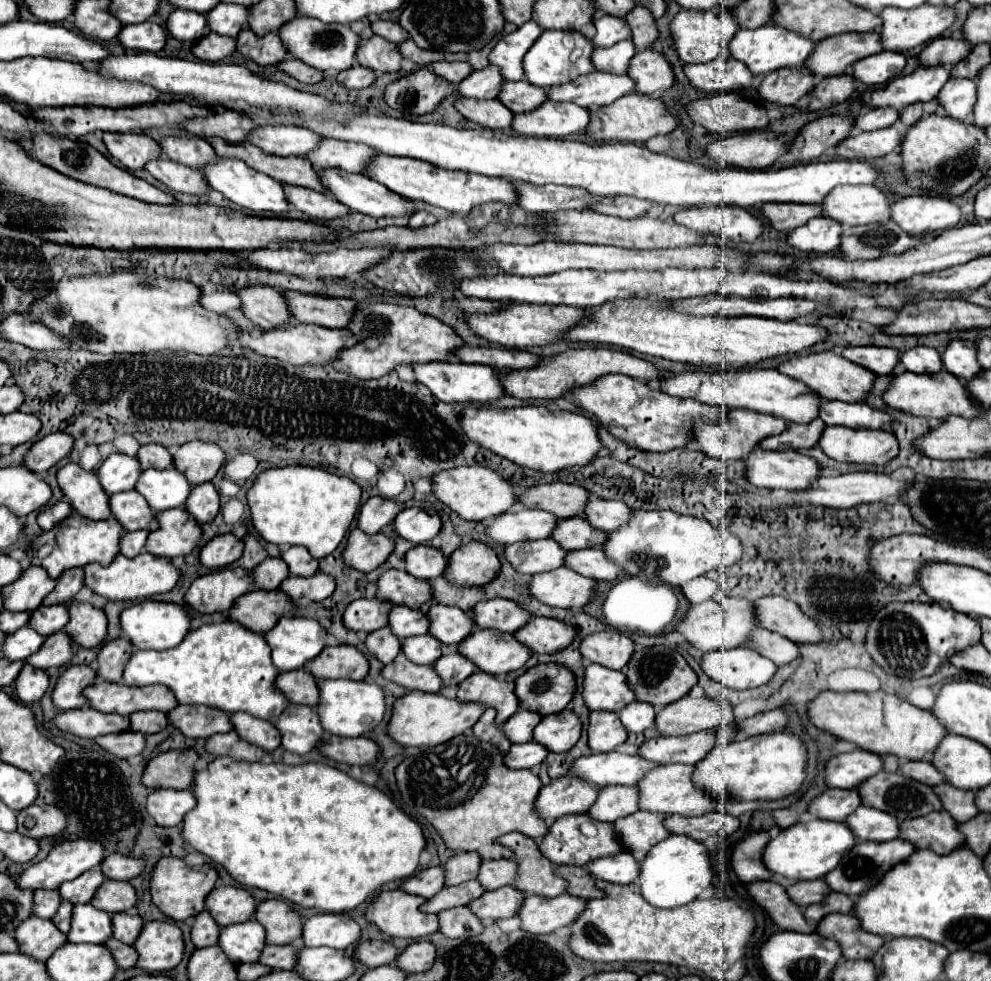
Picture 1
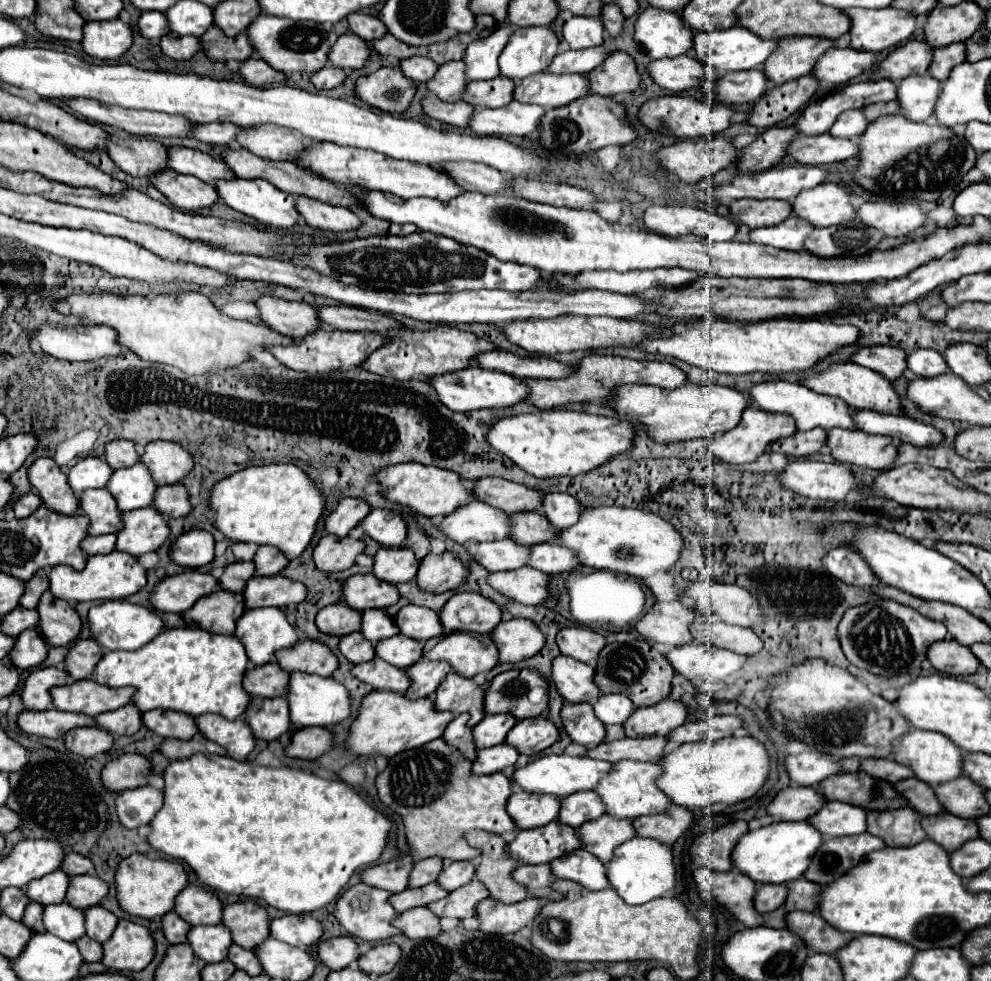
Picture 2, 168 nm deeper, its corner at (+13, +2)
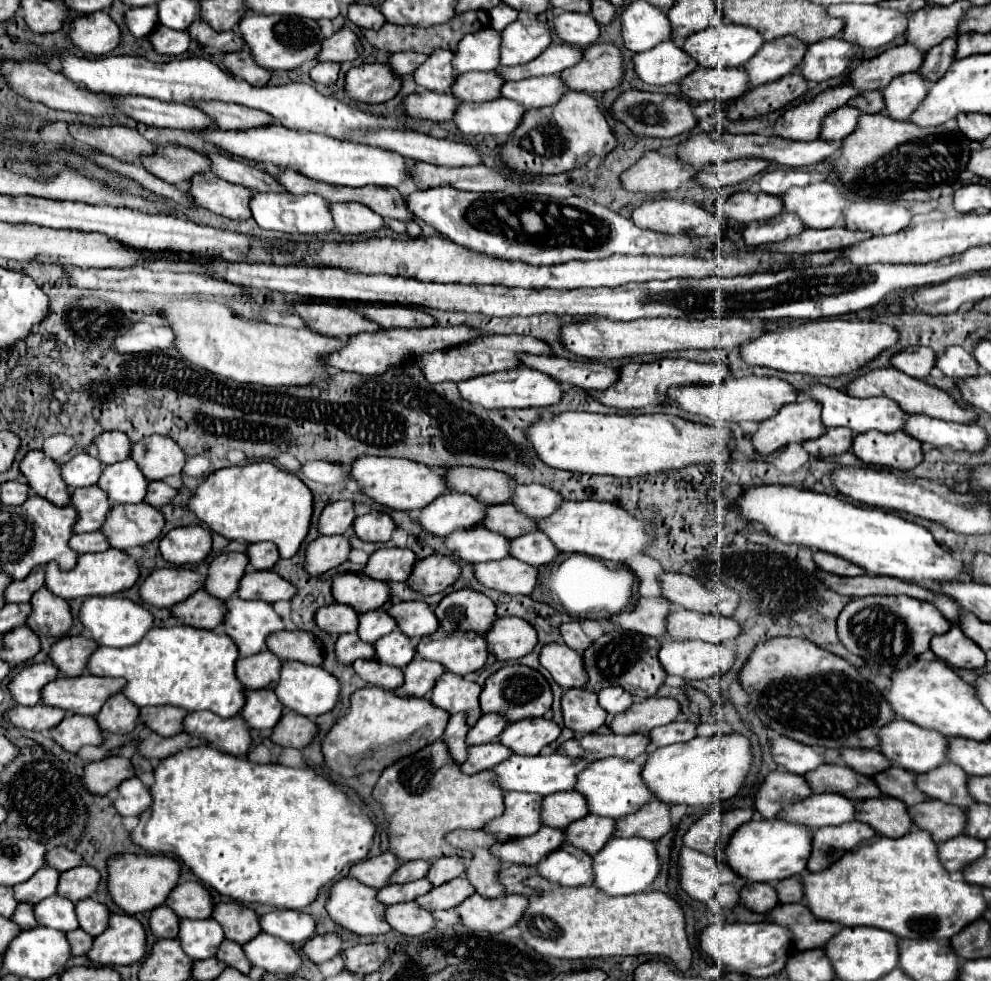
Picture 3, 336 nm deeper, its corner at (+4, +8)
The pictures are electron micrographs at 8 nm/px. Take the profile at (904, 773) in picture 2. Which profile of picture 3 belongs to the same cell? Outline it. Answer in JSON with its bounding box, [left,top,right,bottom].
[839,747,891,777]

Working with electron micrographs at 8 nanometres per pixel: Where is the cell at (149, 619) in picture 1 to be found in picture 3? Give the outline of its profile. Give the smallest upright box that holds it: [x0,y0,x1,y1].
[79,597,153,647]

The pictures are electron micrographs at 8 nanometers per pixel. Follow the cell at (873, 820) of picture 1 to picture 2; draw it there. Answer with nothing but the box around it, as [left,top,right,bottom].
[810,801,868,837]

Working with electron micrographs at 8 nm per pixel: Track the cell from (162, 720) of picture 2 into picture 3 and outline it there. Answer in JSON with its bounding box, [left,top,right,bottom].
[141,707,185,737]

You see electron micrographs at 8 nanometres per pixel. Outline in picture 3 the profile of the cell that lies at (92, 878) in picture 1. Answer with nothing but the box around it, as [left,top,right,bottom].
[13,867,59,905]

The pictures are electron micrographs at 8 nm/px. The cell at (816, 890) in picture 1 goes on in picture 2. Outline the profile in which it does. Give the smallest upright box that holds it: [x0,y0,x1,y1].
[754,885,788,913]

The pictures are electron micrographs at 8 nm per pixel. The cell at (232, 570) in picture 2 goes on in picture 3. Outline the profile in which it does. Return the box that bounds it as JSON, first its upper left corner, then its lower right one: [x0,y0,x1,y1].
[203,553,245,601]

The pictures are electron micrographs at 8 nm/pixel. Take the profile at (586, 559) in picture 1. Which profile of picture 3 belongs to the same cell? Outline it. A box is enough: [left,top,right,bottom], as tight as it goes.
[509,531,559,567]

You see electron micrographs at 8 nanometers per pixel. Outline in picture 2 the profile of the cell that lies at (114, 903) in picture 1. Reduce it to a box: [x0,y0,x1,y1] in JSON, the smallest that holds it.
[66,875,108,909]

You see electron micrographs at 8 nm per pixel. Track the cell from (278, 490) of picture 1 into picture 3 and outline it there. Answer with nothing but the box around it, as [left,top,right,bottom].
[187,461,313,559]

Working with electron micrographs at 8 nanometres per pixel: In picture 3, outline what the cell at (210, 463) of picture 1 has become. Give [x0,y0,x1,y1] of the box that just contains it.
[131,435,185,481]

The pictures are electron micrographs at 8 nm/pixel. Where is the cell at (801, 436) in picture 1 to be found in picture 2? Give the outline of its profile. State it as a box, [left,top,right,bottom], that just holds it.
[770,427,826,457]

